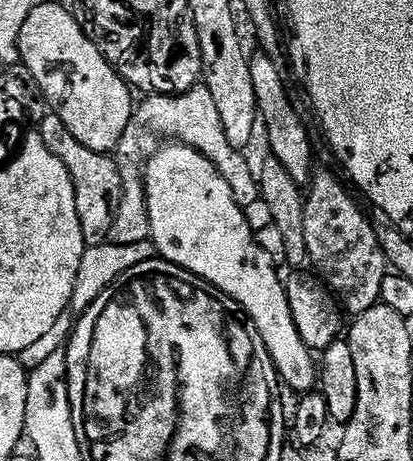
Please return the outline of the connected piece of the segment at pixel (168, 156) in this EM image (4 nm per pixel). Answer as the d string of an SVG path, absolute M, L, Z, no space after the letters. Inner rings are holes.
M164 141L155 151L150 151L143 171L143 191L147 197L147 211L151 225L150 241L155 242L158 257L165 262L180 266L183 270L196 274L200 283L215 286L225 296L234 300L236 305L253 320L265 348L269 352L275 369L298 392L307 392L317 382L317 362L312 351L307 349L293 324L289 308L286 285L279 282L279 274L271 263L271 258L259 247L251 222L246 218L244 207L233 196L231 185L221 176L221 172L199 150L186 146L184 142Z

